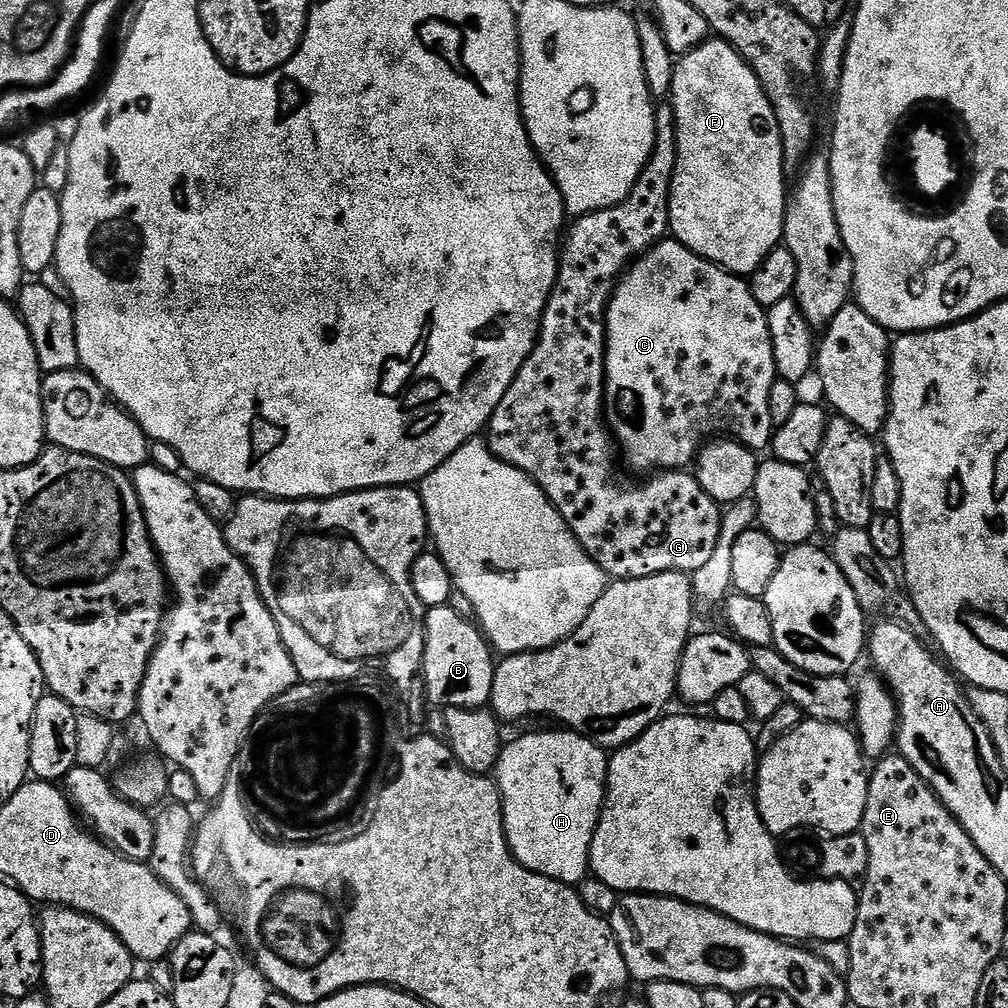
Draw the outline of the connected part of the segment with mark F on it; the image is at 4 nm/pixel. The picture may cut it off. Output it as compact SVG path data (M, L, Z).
M710 38L702 46L698 46L690 54L679 57L676 60L674 70L674 82L672 83L672 94L670 97L672 109L676 112L676 137L678 138L678 162L672 172L672 185L670 186L670 202L668 203L668 226L671 235L684 244L695 256L701 256L712 264L717 264L726 272L741 278L751 277L758 266L774 251L781 247L784 239L784 211L788 209L789 189L784 188L784 147L780 141L780 131L774 110L770 106L768 96L764 93L764 87L758 82L754 70L727 42L719 38Z

